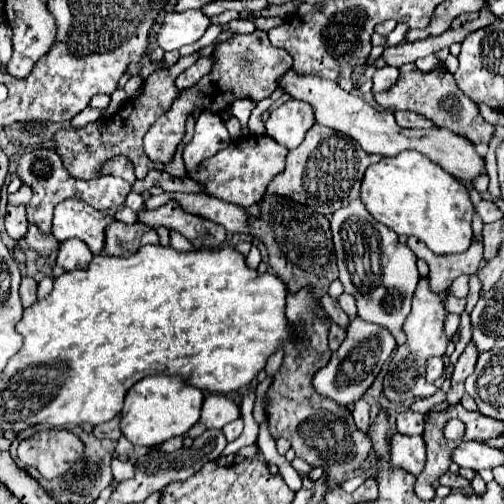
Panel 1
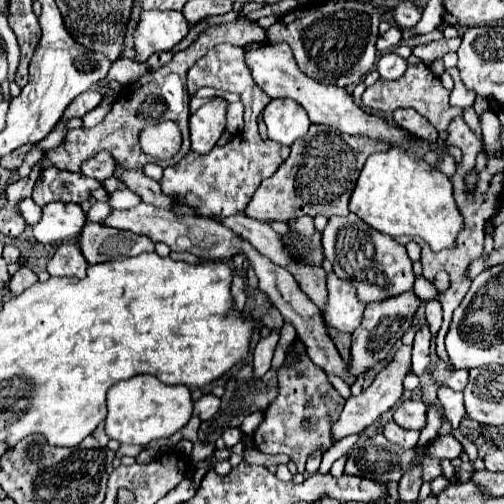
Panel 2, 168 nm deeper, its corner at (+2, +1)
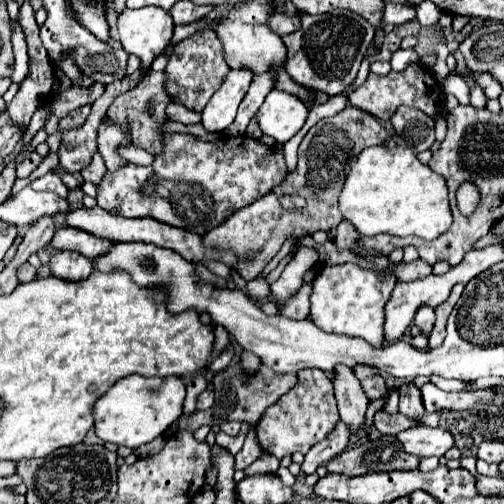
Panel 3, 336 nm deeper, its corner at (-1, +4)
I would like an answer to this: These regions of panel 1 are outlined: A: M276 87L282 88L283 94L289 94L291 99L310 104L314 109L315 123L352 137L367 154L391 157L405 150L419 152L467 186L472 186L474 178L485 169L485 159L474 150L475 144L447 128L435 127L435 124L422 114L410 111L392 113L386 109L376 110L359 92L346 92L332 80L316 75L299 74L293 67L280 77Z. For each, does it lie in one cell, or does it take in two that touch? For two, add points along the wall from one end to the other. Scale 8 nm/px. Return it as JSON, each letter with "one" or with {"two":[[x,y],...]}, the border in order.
{"A":{"two":[[394,113],[395,121],[402,127],[434,127]]}}

